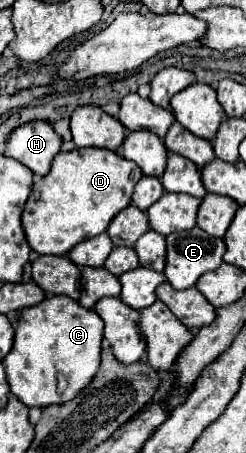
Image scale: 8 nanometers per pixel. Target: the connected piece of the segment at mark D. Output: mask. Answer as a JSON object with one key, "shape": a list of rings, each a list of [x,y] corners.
{"shape":[[[74,149],[70,153],[56,155],[50,173],[42,177],[42,181],[34,183],[32,189],[36,193],[30,193],[24,205],[22,227],[30,247],[40,255],[66,255],[76,243],[104,233],[114,215],[118,215],[122,209],[130,205],[134,187],[142,175],[142,169],[134,161],[128,161],[122,155],[112,153],[108,149]]]}

